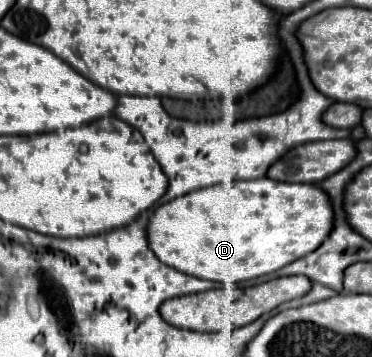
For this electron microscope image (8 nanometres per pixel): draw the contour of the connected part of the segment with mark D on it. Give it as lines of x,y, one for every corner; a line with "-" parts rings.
262,177
254,181
212,185
160,205
150,219
148,241
162,263
182,273
218,283
238,283
278,271
284,265
306,257
322,245
326,235
330,235
330,227
334,227
334,209
330,197
318,185
284,183

